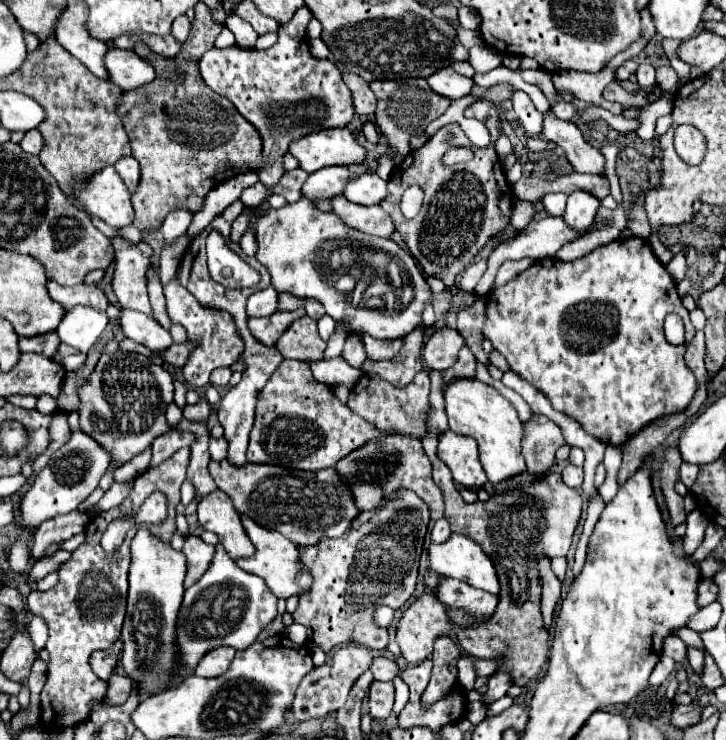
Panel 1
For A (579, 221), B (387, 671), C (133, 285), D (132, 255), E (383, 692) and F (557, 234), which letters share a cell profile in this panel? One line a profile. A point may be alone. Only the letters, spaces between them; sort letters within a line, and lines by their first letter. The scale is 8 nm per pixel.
A
B
C D
E
F

